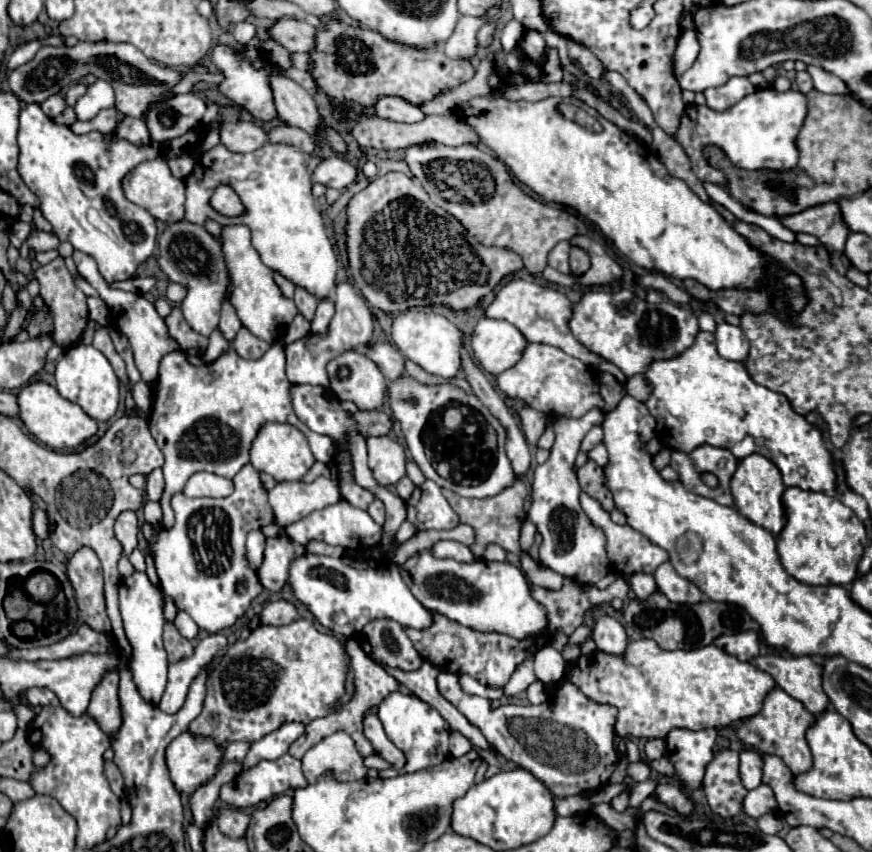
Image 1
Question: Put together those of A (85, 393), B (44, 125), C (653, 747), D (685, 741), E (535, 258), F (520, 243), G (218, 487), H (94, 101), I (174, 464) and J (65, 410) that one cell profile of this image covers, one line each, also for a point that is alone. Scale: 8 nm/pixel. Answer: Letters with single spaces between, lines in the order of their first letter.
A
B
C
D
E F
G
H
I
J

